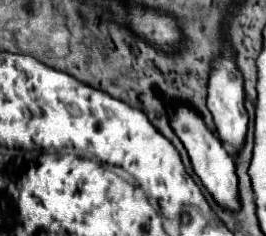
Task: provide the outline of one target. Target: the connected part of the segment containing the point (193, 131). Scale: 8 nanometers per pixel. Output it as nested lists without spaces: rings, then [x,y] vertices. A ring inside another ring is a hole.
[[[169,102],[169,122],[173,122],[173,132],[183,142],[195,174],[201,178],[203,186],[213,194],[217,204],[227,210],[239,210],[235,162],[233,156],[227,152],[227,148],[223,146],[223,142],[217,138],[217,134],[205,124],[205,120],[195,110],[189,110],[189,106],[177,106],[175,102]]]

